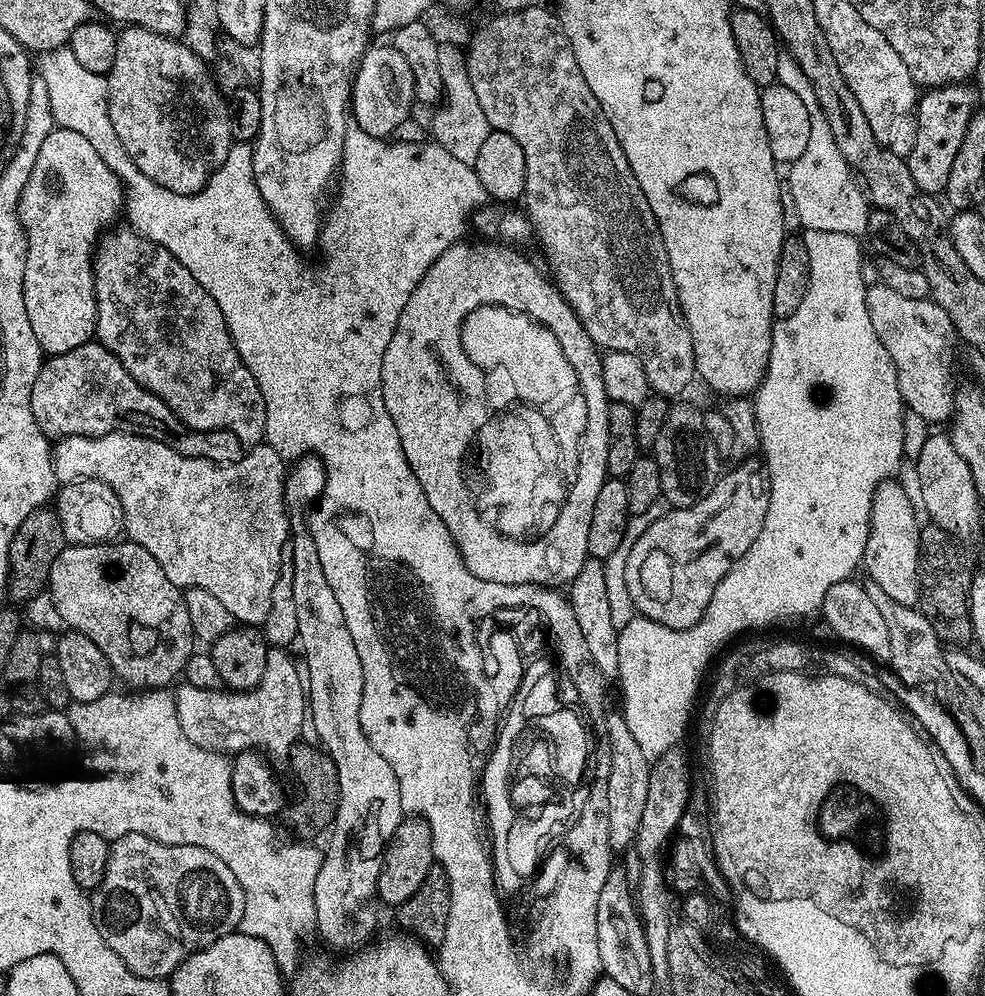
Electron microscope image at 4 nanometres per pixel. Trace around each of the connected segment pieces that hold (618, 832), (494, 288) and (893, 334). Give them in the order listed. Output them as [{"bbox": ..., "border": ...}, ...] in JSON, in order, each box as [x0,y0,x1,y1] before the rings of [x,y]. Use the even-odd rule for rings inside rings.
[{"bbox":[604,710,652,854],"border":[[[616,710],[604,720],[604,732],[610,748],[610,774],[607,781],[607,805],[609,806],[610,846],[613,853],[620,854],[623,848],[631,849],[642,822],[646,796],[649,793],[652,764],[642,754],[630,726],[626,726],[623,711]]]},{"bbox":[382,242,612,590],"border":[[[461,242],[459,244],[455,244],[454,246],[450,246],[444,253],[438,257],[438,259],[434,262],[434,266],[430,266],[430,270],[426,270],[426,274],[422,278],[422,282],[418,282],[418,286],[414,290],[414,294],[410,294],[410,302],[406,302],[406,306],[402,310],[402,318],[398,318],[398,326],[394,326],[394,334],[390,338],[390,346],[386,350],[386,354],[382,358],[382,398],[386,402],[386,410],[390,410],[390,418],[394,418],[394,422],[396,423],[396,429],[398,430],[398,436],[400,438],[400,441],[403,444],[403,450],[404,453],[406,454],[406,458],[410,462],[410,466],[414,470],[414,474],[418,478],[418,482],[422,486],[422,490],[426,494],[426,500],[430,502],[430,508],[434,510],[434,514],[438,514],[438,518],[442,518],[442,522],[446,526],[446,530],[450,530],[450,538],[454,538],[454,542],[456,543],[456,549],[460,551],[462,554],[462,558],[466,562],[466,566],[470,570],[470,574],[474,574],[478,578],[482,578],[486,582],[502,582],[502,583],[510,583],[510,584],[543,584],[545,588],[551,588],[553,590],[559,589],[563,584],[563,586],[568,586],[570,583],[572,583],[572,580],[575,578],[575,576],[579,573],[580,570],[582,570],[582,564],[586,562],[586,560],[589,558],[590,553],[588,550],[588,539],[590,538],[590,534],[592,533],[592,519],[594,518],[594,506],[598,502],[598,494],[600,491],[602,491],[602,486],[609,480],[609,474],[608,474],[608,467],[606,466],[606,457],[608,455],[608,451],[610,450],[610,442],[612,439],[610,438],[610,414],[608,413],[608,405],[610,403],[610,397],[608,394],[608,387],[606,386],[606,382],[604,381],[604,362],[602,359],[602,352],[601,349],[595,344],[592,339],[590,338],[590,334],[586,334],[586,330],[579,324],[579,322],[571,322],[572,324],[566,324],[563,322],[562,318],[558,315],[560,312],[564,311],[566,312],[569,307],[568,307],[568,300],[563,296],[563,294],[560,292],[559,288],[556,287],[555,283],[547,275],[544,276],[542,273],[539,272],[538,269],[535,268],[534,265],[531,264],[530,261],[527,260],[526,257],[523,256],[522,253],[523,251],[517,250],[515,247],[512,246],[505,246],[499,242],[480,242],[484,244],[467,244],[467,242]],[[487,301],[493,301],[493,302],[498,302],[499,304],[505,304],[505,305],[511,305],[512,309],[515,309],[517,311],[520,311],[521,314],[526,315],[530,314],[531,316],[534,315],[541,315],[543,319],[546,321],[550,322],[552,324],[552,331],[556,331],[558,335],[558,340],[561,342],[561,346],[563,348],[563,354],[564,354],[564,360],[565,363],[568,363],[573,370],[574,374],[579,375],[579,381],[581,382],[581,394],[583,396],[583,411],[582,411],[582,431],[580,433],[580,445],[579,445],[579,456],[576,460],[576,466],[577,466],[577,480],[573,482],[570,486],[570,491],[568,494],[568,502],[570,505],[570,516],[572,512],[572,536],[564,536],[561,535],[559,538],[551,540],[550,542],[545,542],[544,544],[536,544],[536,548],[520,548],[520,544],[507,544],[504,540],[500,540],[497,536],[492,536],[492,532],[488,532],[488,528],[484,528],[484,524],[480,524],[480,520],[476,520],[476,512],[472,512],[472,504],[468,504],[468,492],[464,492],[464,484],[460,484],[460,452],[464,452],[464,444],[468,444],[468,436],[478,436],[478,433],[480,431],[480,427],[483,426],[484,423],[486,423],[490,419],[490,413],[488,413],[488,384],[486,381],[484,381],[485,373],[478,367],[478,365],[475,365],[474,362],[470,360],[470,358],[467,357],[466,350],[463,349],[462,346],[462,327],[461,327],[461,321],[462,318],[466,318],[469,314],[471,314],[472,311],[478,310],[478,306],[485,305]]]},{"bbox":[866,282,958,426],"border":[[[883,282],[869,287],[866,306],[870,310],[870,322],[874,322],[874,330],[894,362],[905,409],[932,426],[943,420],[951,421],[958,403],[956,380],[952,377],[952,343],[957,343],[958,337],[946,310],[931,298],[905,298]]]}]

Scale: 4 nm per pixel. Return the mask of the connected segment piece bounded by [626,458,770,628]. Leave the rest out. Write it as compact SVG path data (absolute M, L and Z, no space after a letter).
M741 459L742 462L737 468L732 468L729 472L727 469L714 486L714 490L710 494L706 494L706 498L702 498L702 502L689 508L672 508L665 516L658 518L658 522L654 522L654 526L650 526L650 530L646 530L646 534L642 534L642 538L638 538L638 542L634 542L634 550L630 550L630 562L626 562L626 590L630 590L630 598L639 615L671 628L692 628L700 621L706 606L710 606L710 598L714 598L714 590L718 590L718 582L722 582L722 578L726 578L726 574L731 570L732 564L738 562L738 558L742 558L742 554L746 554L746 550L750 550L754 538L758 538L758 530L762 530L762 522L766 522L766 510L770 506L768 469L762 466L759 459L756 459L757 461L752 459Z

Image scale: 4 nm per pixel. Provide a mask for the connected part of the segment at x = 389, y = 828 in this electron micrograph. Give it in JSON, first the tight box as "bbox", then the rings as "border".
{"bbox":[290,534,402,950],"border":[[[307,534],[293,537],[290,542],[290,551],[292,553],[292,565],[294,566],[294,602],[296,603],[296,609],[298,610],[298,644],[299,647],[304,647],[304,660],[302,656],[302,664],[306,669],[306,700],[310,705],[310,726],[316,730],[316,736],[318,739],[319,747],[328,752],[330,758],[334,760],[334,765],[337,766],[338,770],[338,783],[341,786],[341,796],[340,801],[338,802],[336,819],[333,821],[330,827],[330,835],[332,837],[328,840],[328,848],[323,849],[324,861],[322,862],[322,870],[318,870],[318,880],[314,882],[314,906],[316,907],[316,918],[314,921],[315,931],[320,931],[320,936],[329,944],[332,948],[348,948],[344,950],[356,950],[361,946],[367,945],[369,941],[373,939],[374,933],[372,931],[376,928],[376,908],[378,909],[378,897],[376,894],[376,883],[378,882],[378,874],[380,873],[381,868],[384,867],[384,851],[387,850],[388,844],[392,841],[393,834],[396,833],[396,827],[400,824],[402,819],[402,809],[400,807],[400,791],[398,790],[398,778],[394,778],[394,770],[390,770],[390,762],[386,762],[386,758],[382,758],[382,754],[378,754],[378,750],[374,750],[374,746],[370,746],[370,742],[364,736],[364,731],[362,730],[362,722],[360,721],[360,711],[362,710],[362,690],[364,689],[364,679],[362,678],[362,661],[358,659],[358,650],[354,647],[354,637],[350,635],[350,629],[346,626],[346,618],[342,615],[342,606],[338,606],[338,598],[334,598],[334,590],[330,590],[330,582],[326,582],[326,574],[322,574],[322,562],[318,558],[318,546],[314,546],[314,538]]]}

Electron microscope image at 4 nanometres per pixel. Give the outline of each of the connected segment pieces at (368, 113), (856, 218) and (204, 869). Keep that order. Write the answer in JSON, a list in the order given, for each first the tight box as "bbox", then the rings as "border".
[{"bbox":[350,46,416,138],"border":[[[391,46],[369,47],[360,59],[356,76],[352,79],[350,116],[355,127],[371,136],[388,138],[396,126],[413,115],[412,104],[416,103],[416,87],[410,62],[406,62],[406,58],[402,58],[402,54],[398,54],[398,50]]]},{"bbox":[777,58,870,238],"border":[[[782,58],[778,62],[777,81],[782,86],[790,86],[798,98],[802,98],[806,111],[810,113],[810,139],[806,150],[787,169],[786,182],[790,186],[794,198],[794,210],[801,229],[830,230],[837,234],[850,234],[860,238],[868,230],[868,213],[870,205],[864,191],[856,183],[852,167],[842,158],[842,150],[838,150],[838,142],[830,130],[830,122],[826,122],[826,114],[822,114],[822,106],[814,96],[814,86],[810,78],[791,58]]]},{"bbox":[90,834,244,980],"border":[[[126,834],[118,837],[117,840],[111,841],[108,850],[108,861],[106,862],[106,874],[99,886],[91,893],[90,899],[92,901],[92,917],[98,926],[98,934],[102,934],[106,946],[110,946],[110,950],[114,950],[114,954],[118,954],[118,958],[122,958],[122,962],[126,962],[126,966],[131,972],[147,980],[164,980],[171,977],[172,971],[183,960],[190,958],[190,954],[218,942],[218,938],[229,936],[231,932],[237,931],[244,913],[244,891],[242,886],[238,882],[238,878],[234,878],[230,866],[226,866],[226,862],[222,862],[222,858],[218,858],[218,854],[214,854],[202,846],[163,844],[146,834]]]}]

